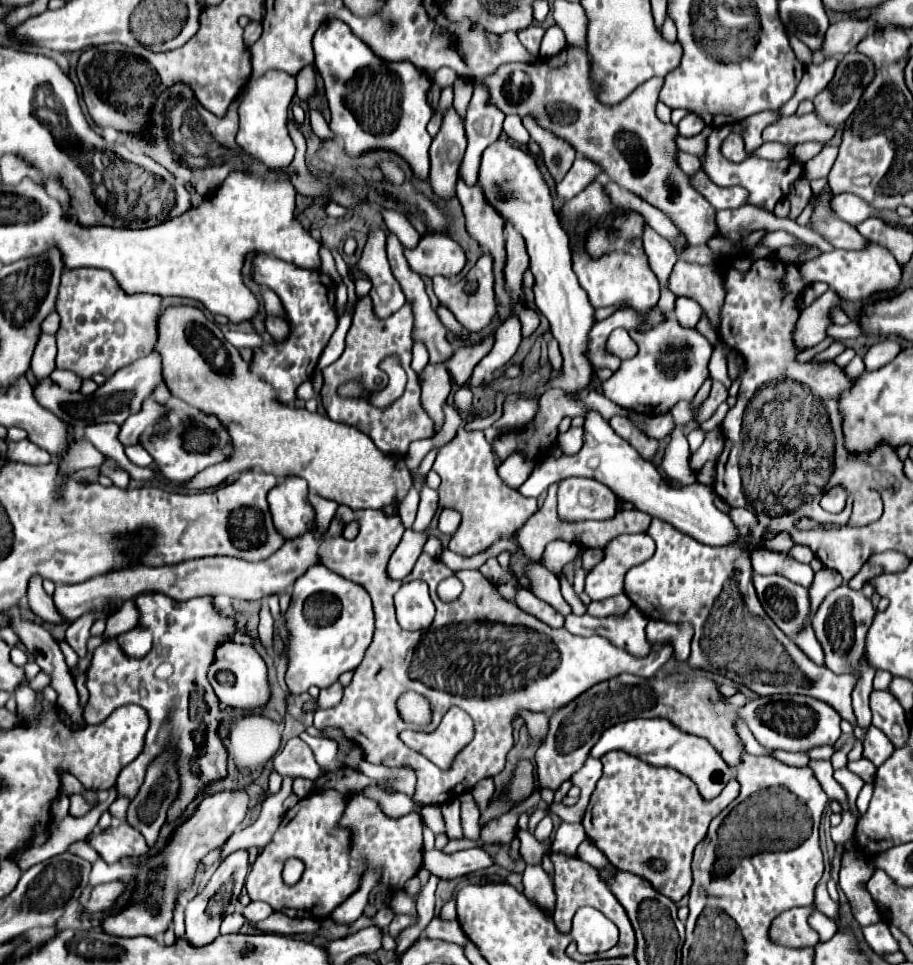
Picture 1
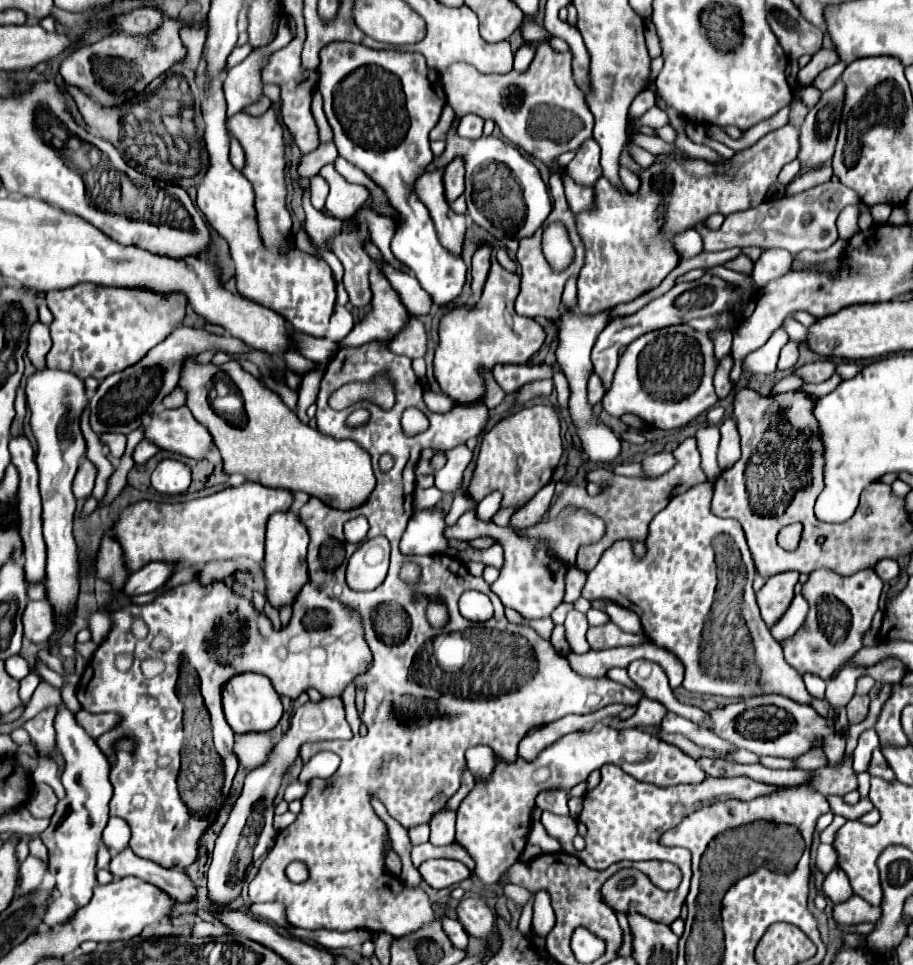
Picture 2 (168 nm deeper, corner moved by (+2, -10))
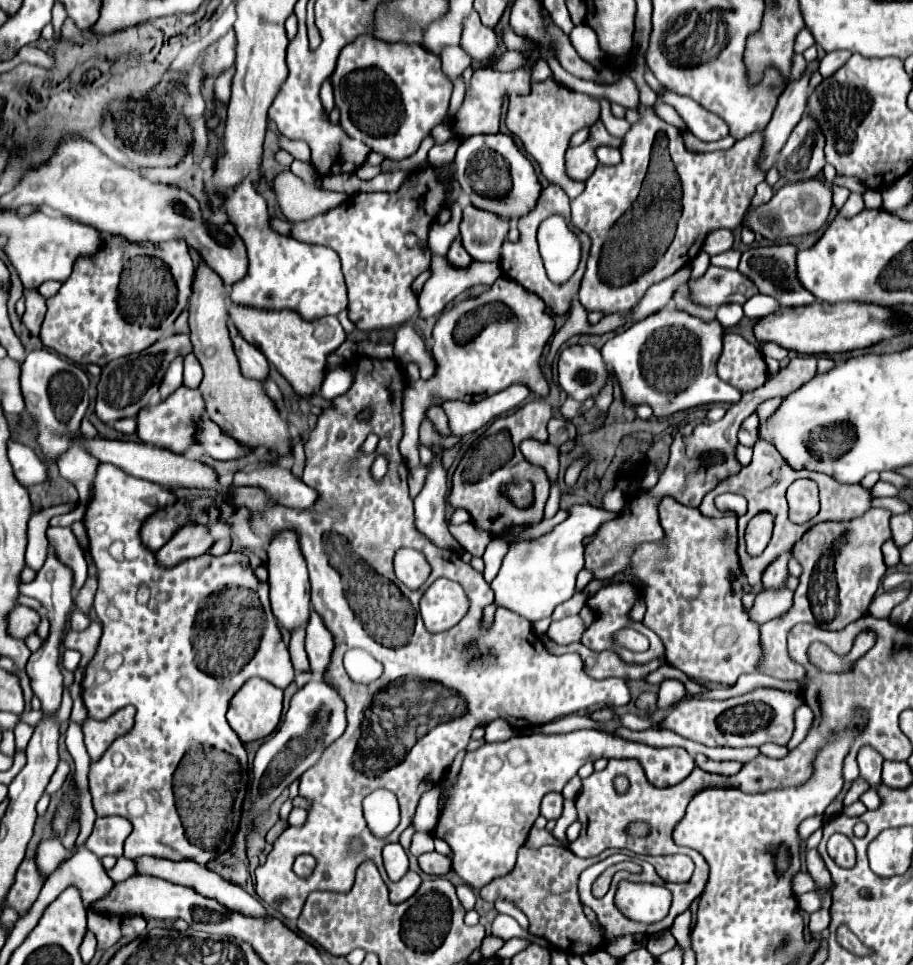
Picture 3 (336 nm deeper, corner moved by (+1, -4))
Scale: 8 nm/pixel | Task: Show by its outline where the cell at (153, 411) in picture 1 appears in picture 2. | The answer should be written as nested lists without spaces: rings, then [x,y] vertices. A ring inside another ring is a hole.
[[[188,407],[164,409],[152,415],[144,425],[144,439],[164,451],[180,453],[190,459],[202,459],[212,447],[208,429],[192,417]]]

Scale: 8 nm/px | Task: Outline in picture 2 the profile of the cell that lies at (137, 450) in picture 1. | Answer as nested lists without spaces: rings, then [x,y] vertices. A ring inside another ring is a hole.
[[[140,441],[140,443],[136,445],[136,449],[134,449],[132,459],[134,459],[136,465],[144,465],[154,453],[158,453],[158,447],[156,447],[156,445],[152,445],[150,441]]]

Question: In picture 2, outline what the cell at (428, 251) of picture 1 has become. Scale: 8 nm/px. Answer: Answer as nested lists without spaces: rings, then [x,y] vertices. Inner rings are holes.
[[[334,41],[328,43],[320,51],[320,65],[318,65],[318,89],[324,97],[324,113],[328,117],[328,123],[334,131],[334,145],[338,147],[340,157],[344,157],[348,163],[354,167],[362,169],[380,189],[384,189],[386,197],[390,199],[392,207],[400,213],[404,223],[396,229],[396,235],[392,239],[392,253],[398,261],[402,261],[406,267],[410,267],[420,281],[422,289],[430,293],[436,305],[446,305],[452,299],[456,299],[464,287],[466,281],[466,263],[462,261],[460,255],[454,255],[442,247],[438,241],[434,223],[428,215],[426,205],[416,197],[414,183],[418,175],[426,171],[430,165],[430,159],[434,159],[432,149],[430,149],[430,131],[440,119],[442,107],[446,105],[446,95],[438,93],[440,89],[440,75],[434,71],[428,71],[426,61],[418,53],[404,53],[404,51],[376,51],[368,49],[364,45],[348,43],[348,41]],[[346,79],[346,87],[338,87]],[[410,145],[418,147],[416,159],[410,159],[406,149]]]

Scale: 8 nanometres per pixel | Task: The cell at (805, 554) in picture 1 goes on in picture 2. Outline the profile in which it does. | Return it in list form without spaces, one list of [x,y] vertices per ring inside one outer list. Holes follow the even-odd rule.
[[[798,571],[776,573],[766,579],[764,587],[756,593],[758,607],[762,611],[762,619],[768,627],[772,627],[790,607],[794,599],[794,585],[798,581]]]

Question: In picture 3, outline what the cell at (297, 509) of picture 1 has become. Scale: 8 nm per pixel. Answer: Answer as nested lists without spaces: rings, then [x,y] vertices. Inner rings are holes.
[[[281,533],[267,549],[269,561],[269,583],[271,583],[271,607],[277,619],[277,625],[287,633],[293,633],[301,625],[307,625],[311,613],[311,597],[309,597],[309,575],[305,567],[305,559],[301,555],[297,537],[293,533]]]

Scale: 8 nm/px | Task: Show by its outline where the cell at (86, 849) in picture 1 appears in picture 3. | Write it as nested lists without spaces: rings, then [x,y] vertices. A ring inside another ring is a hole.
[[[121,857],[121,859],[117,861],[117,865],[109,871],[109,877],[111,877],[115,883],[127,881],[127,877],[133,877],[133,875],[137,875],[137,869],[135,869],[135,863],[129,861],[127,857]]]

